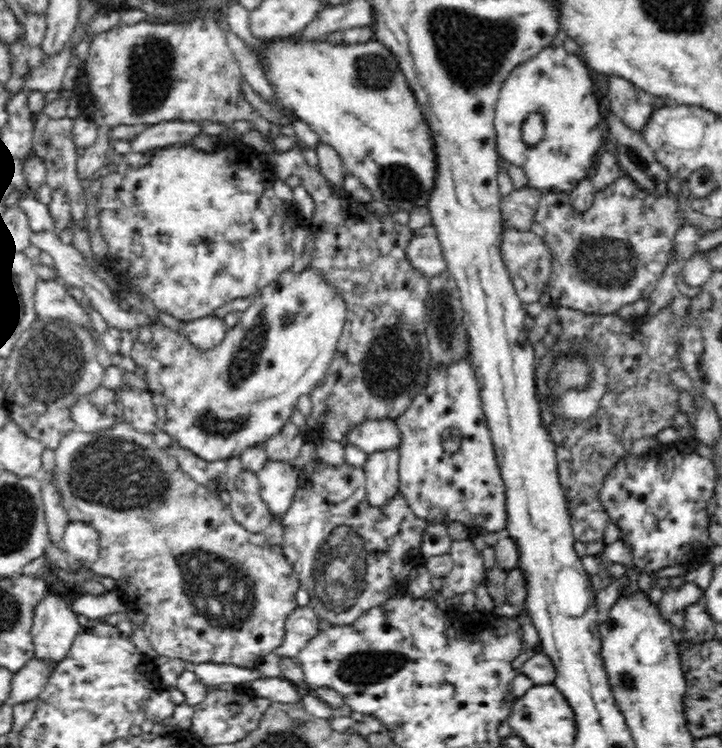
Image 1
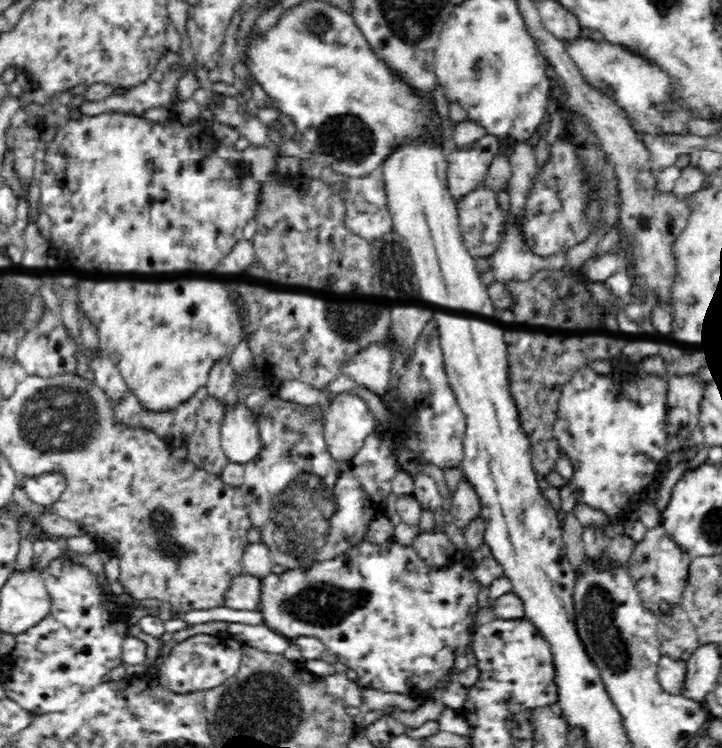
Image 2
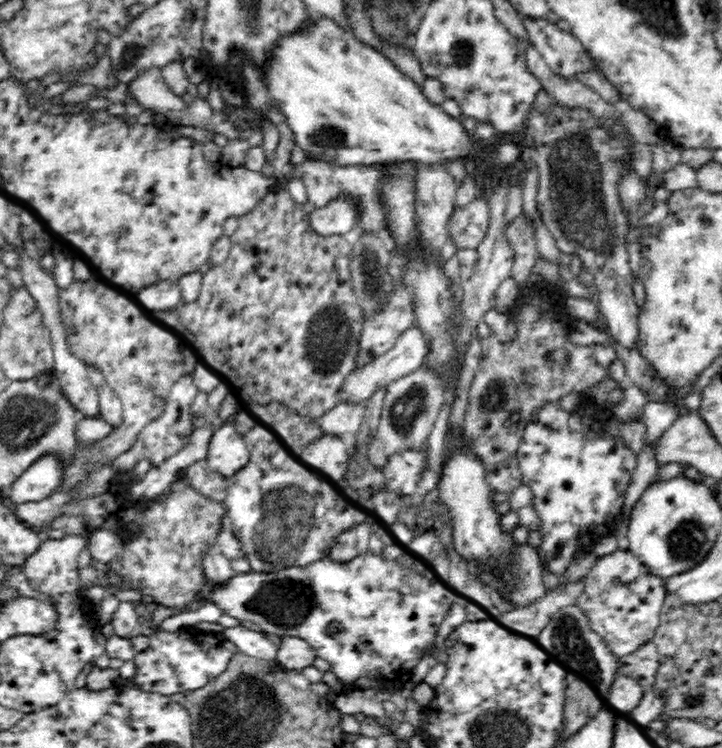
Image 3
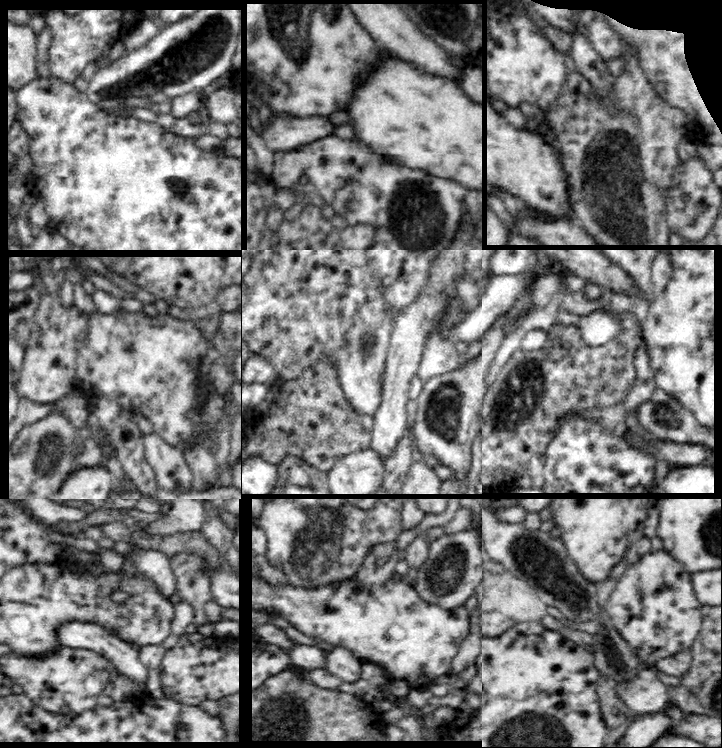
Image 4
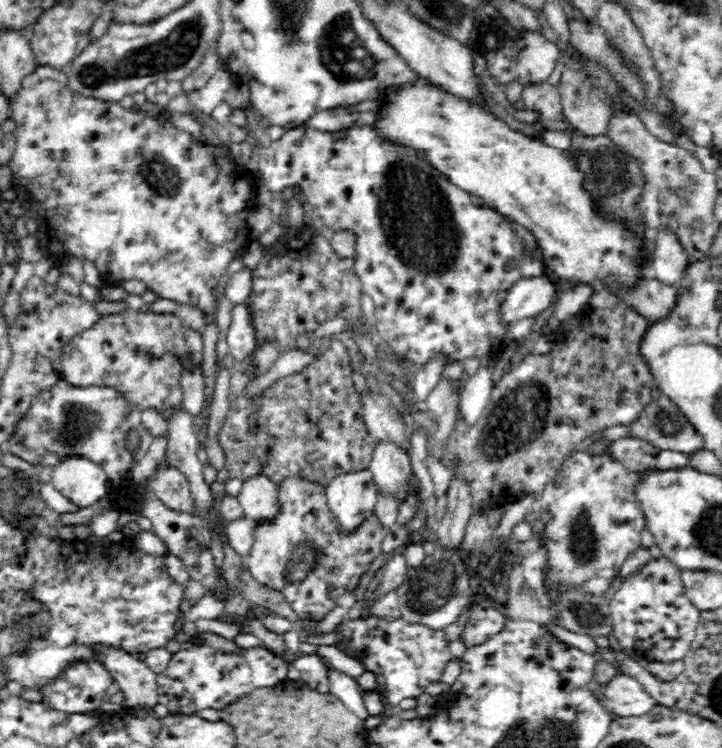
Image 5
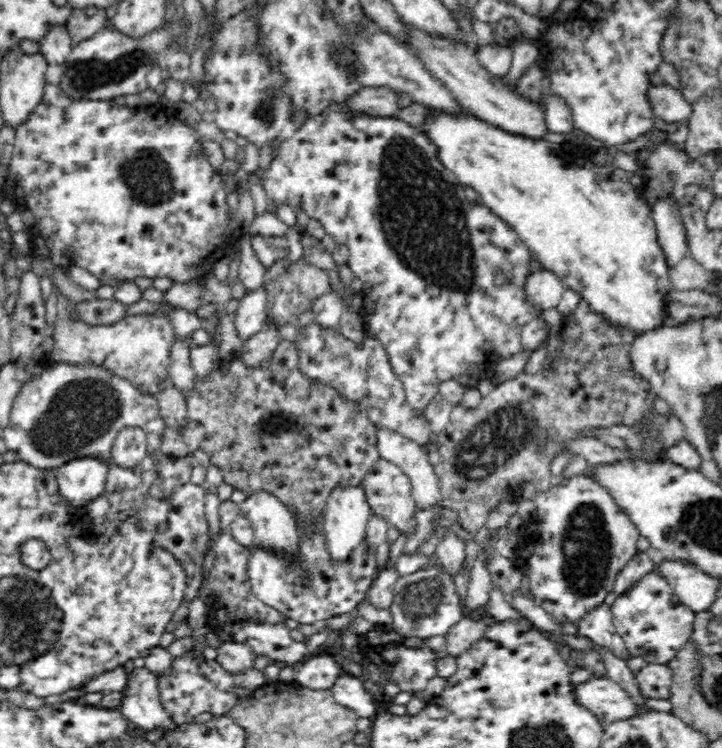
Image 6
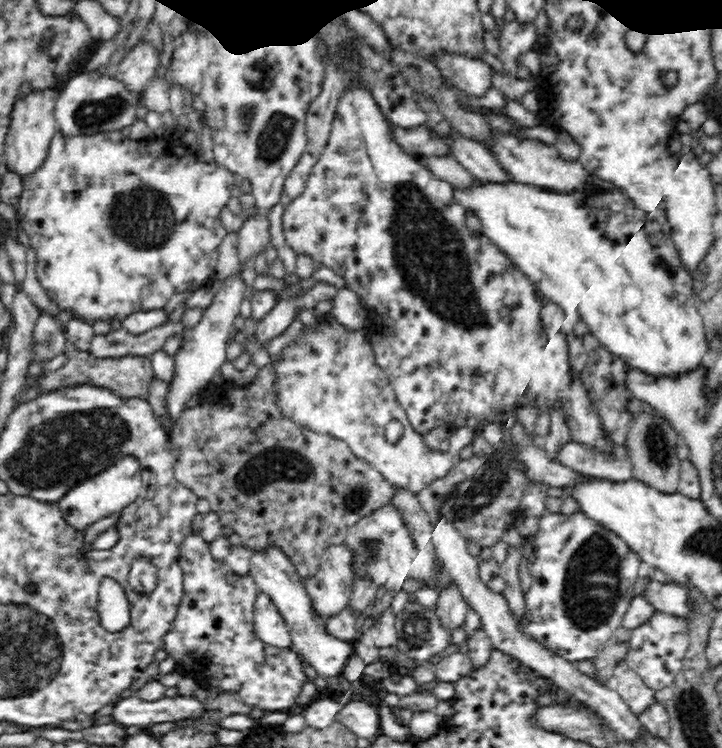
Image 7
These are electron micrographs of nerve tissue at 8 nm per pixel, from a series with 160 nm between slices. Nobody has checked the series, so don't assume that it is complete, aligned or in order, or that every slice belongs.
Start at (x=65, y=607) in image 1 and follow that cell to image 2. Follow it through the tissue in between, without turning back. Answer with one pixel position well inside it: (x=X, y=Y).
(x=24, y=600)

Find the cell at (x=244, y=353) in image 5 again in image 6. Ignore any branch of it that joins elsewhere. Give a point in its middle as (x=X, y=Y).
(x=249, y=320)

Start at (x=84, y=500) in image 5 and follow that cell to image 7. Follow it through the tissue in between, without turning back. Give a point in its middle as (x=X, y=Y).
(x=98, y=498)

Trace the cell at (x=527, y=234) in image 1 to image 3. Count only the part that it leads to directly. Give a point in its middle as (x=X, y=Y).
(x=467, y=228)

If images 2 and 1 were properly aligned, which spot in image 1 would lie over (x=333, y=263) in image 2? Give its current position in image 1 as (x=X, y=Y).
(x=382, y=301)

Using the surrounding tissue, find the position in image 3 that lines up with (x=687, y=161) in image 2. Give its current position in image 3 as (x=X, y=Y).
(x=667, y=162)

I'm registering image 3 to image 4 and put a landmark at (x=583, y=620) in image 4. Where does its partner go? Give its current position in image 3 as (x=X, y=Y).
(x=544, y=623)

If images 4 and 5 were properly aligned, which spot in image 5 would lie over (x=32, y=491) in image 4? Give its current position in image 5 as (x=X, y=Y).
(x=23, y=484)

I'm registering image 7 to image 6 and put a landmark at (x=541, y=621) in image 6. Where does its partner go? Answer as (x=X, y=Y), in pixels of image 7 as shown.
(x=548, y=646)

